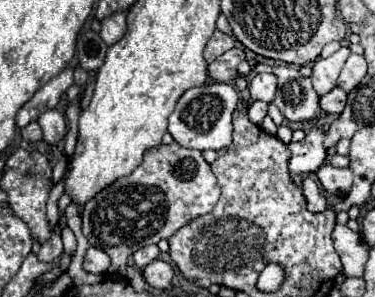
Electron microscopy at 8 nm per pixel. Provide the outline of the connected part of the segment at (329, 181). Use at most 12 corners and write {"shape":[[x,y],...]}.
{"shape":[[323,165],[317,177],[329,195],[347,195],[351,169]]}

